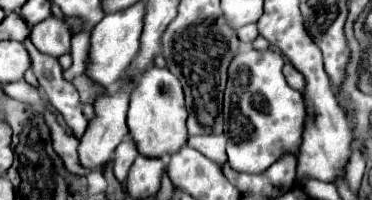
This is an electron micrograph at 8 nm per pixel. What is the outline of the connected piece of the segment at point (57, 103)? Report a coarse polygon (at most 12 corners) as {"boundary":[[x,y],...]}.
{"boundary":[[24,47],[46,99],[62,113],[70,133],[88,129],[78,91],[64,81],[54,57]]}

